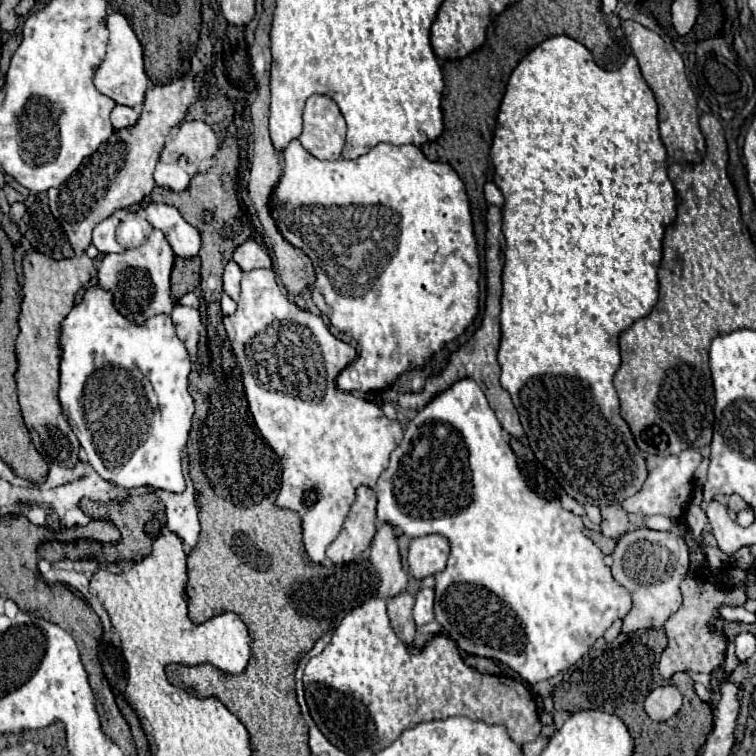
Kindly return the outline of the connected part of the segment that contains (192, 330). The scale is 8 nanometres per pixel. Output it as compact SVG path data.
M177 304L171 312L177 336L185 342L191 360L195 364L195 368L201 368L201 356L199 356L199 332L201 332L201 316L195 308L187 308Z

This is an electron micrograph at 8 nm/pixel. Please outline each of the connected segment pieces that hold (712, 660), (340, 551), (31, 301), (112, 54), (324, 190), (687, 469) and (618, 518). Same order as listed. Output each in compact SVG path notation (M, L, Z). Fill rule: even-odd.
M689 572L683 576L681 580L681 594L683 594L683 608L679 608L669 622L665 622L665 630L667 630L667 638L669 644L665 648L665 652L661 654L659 660L659 674L669 680L675 672L683 672L683 670L695 670L701 674L711 674L715 668L719 668L725 660L727 654L727 646L729 646L729 638L723 630L717 630L711 626L711 622L719 616L719 608L721 606L743 606L747 602L747 592L743 586L733 586L727 588L721 584L715 584L711 580L697 580L693 578ZM677 634L689 634L689 640L677 636Z
M369 486L357 488L357 500L351 508L351 514L345 520L341 534L327 550L327 558L333 564L351 562L363 550L369 548L369 544L377 532L375 508L377 508L375 492Z
M31 252L23 260L25 284L23 284L23 306L19 318L19 338L17 338L17 394L19 406L23 412L23 420L31 432L31 440L35 448L49 460L59 466L73 468L79 464L79 440L71 430L67 418L61 412L61 404L57 398L59 390L59 362L63 348L59 344L61 338L61 322L75 306L75 296L91 282L97 274L97 264L87 254L75 256L71 260L55 262L41 252Z
M111 12L105 16L105 26L109 30L109 40L107 40L107 54L105 60L95 66L95 88L113 98L117 104L123 106L141 106L145 98L145 88L148 88L149 78L145 74L145 64L143 64L143 46L137 40L133 28L129 26L127 18L119 12Z
M293 140L283 152L283 160L285 160L285 174L281 176L281 182L277 184L277 190L273 194L273 206L271 206L277 228L281 230L281 234L285 236L287 242L291 242L295 248L303 250L315 264L315 274L317 274L317 282L313 288L315 306L321 310L321 314L325 318L329 318L329 322L339 332L345 332L353 340L357 340L357 344L361 348L359 358L339 374L337 384L345 392L353 392L353 390L383 392L383 390L389 390L403 372L427 366L431 356L437 354L439 350L443 350L455 338L459 338L473 324L473 320L479 312L477 280L479 280L481 272L479 272L475 236L473 236L473 248L471 248L473 224L471 224L471 210L469 210L465 184L461 186L461 178L457 176L457 172L449 164L429 162L425 158L425 154L413 144L395 146L395 144L381 142L375 148L371 148L365 156L359 156L357 160L333 160L331 162L331 160L315 158L313 154L309 154L301 146L299 140Z
M689 448L677 456L651 456L647 458L649 466L649 478L645 480L645 486L633 496L627 498L621 506L627 512L641 514L641 516L653 516L653 514L665 514L671 518L681 518L685 508L671 508L671 506L683 506L689 502L691 492L693 492L693 472L701 462L701 454L695 448Z
M619 504L601 508L601 512L603 512L601 532L603 532L605 536L609 536L609 538L619 538L619 536L623 536L623 534L629 532L629 528L631 528L629 514L627 514Z

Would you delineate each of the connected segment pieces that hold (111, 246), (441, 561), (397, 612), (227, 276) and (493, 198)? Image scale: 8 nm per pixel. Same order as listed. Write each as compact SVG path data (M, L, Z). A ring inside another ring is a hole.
M109 216L107 220L99 222L93 230L93 246L101 254L111 254L111 252L125 252L125 248L117 242L115 238L115 228L119 226L117 216Z
M429 534L423 538L413 538L409 546L409 572L423 580L437 572L443 572L449 558L449 540L439 534Z
M401 592L395 598L391 598L387 602L387 612L391 618L391 626L395 630L395 634L405 642L411 644L413 636L415 636L415 620L413 620L413 604L415 604L415 596L411 592Z
M229 260L227 266L225 266L225 272L223 272L223 290L225 290L233 300L239 298L241 274L243 274L243 270L239 268L239 264L233 262L233 260Z
M493 182L485 186L485 200L487 200L487 204L491 204L491 206L497 206L497 208L503 206L503 196L501 196L499 188L497 188Z

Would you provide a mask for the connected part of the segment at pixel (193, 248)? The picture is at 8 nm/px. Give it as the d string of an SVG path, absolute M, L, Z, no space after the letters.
M149 204L145 208L147 220L153 228L165 234L165 240L179 258L195 258L201 248L201 236L195 226L191 226L177 208L167 204Z

